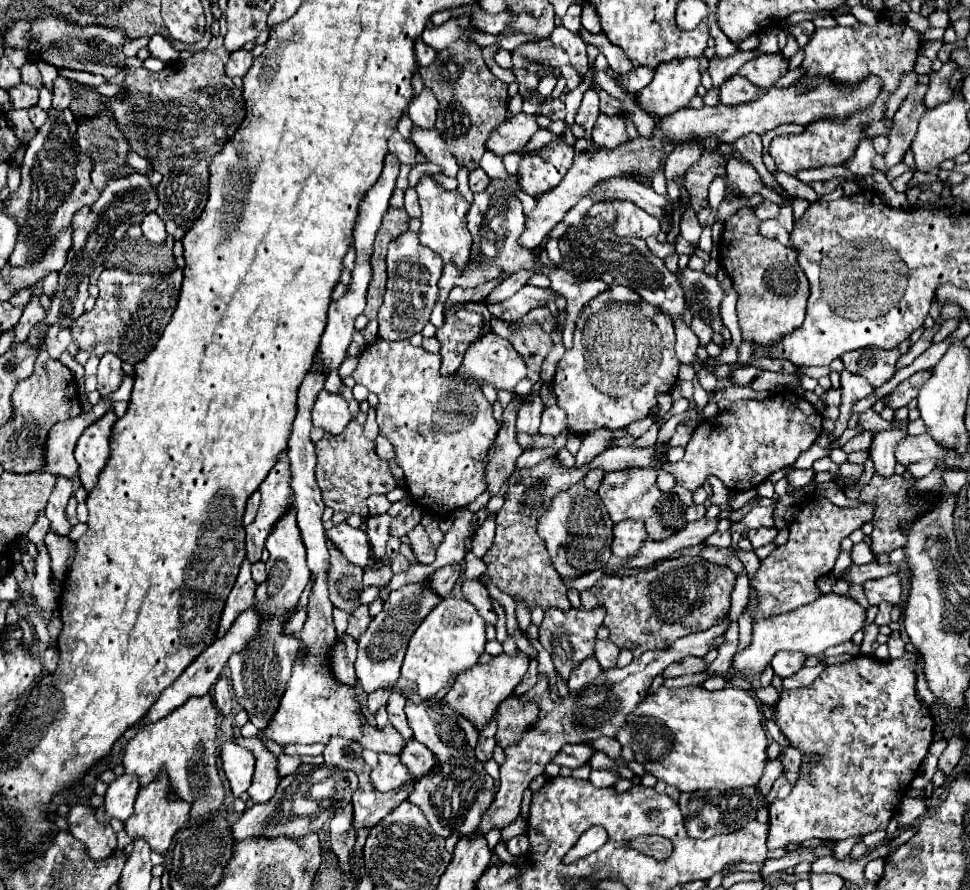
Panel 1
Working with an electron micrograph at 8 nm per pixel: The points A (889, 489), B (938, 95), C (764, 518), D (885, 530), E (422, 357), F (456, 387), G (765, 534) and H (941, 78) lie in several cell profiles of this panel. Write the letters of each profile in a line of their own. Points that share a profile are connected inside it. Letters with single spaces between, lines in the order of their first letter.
A D
B H
C
E F
G

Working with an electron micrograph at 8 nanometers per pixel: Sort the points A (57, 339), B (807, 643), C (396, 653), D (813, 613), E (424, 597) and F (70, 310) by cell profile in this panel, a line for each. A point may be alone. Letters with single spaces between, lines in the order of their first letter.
A
B D
C E
F

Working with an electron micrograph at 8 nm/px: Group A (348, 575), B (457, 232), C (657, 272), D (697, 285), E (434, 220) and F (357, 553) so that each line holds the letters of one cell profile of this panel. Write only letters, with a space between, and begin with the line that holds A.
A
B E
C
D
F

